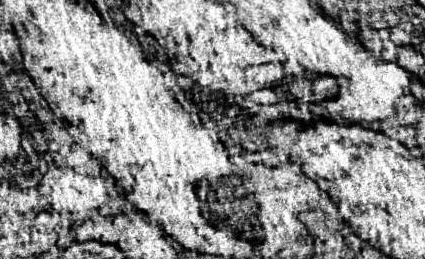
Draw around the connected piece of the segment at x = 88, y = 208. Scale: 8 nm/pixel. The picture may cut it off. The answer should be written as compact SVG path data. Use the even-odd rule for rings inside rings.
M51 166L41 178L41 192L51 208L67 222L81 224L105 202L105 188L99 178L75 174L69 166Z

